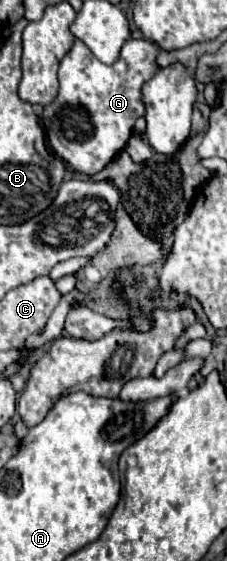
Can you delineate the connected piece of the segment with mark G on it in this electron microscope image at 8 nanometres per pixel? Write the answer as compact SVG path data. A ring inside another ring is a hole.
M130 38L122 46L118 60L108 66L84 42L76 40L60 62L58 96L42 110L42 128L52 152L80 174L98 174L126 146L134 122L144 116L142 84L156 74L158 52L150 40Z

